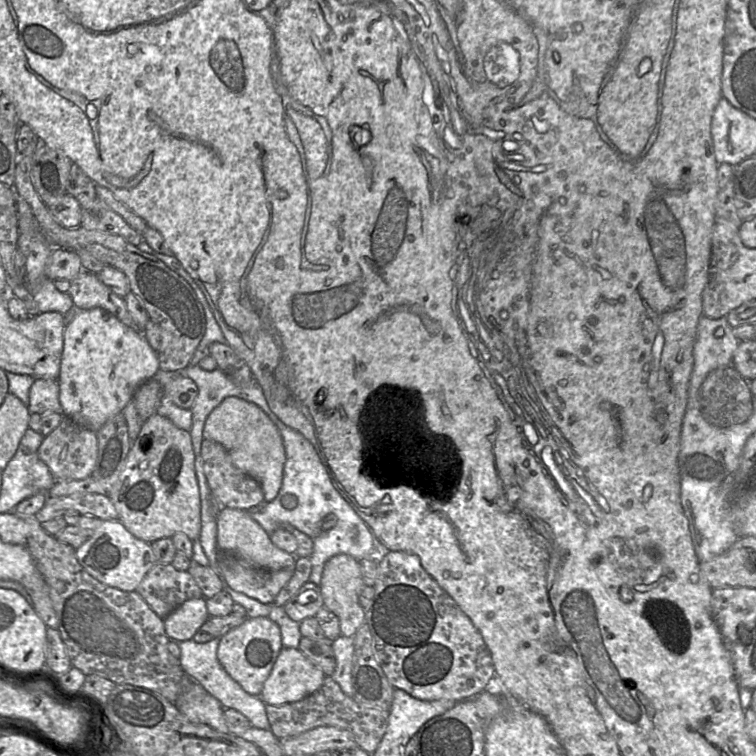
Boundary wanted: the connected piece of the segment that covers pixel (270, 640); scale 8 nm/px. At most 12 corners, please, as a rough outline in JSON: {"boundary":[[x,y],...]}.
{"boundary":[[247,618],[219,639],[217,658],[260,696],[282,649],[279,626]]}

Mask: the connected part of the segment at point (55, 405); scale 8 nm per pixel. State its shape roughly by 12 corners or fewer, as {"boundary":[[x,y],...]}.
{"boundary":[[57,380],[34,381],[28,410],[63,415]]}

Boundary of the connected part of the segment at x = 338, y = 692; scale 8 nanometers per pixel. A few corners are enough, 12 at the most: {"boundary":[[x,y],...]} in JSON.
{"boundary":[[331,676],[308,697],[266,704],[287,739],[321,726],[352,733],[373,754],[389,711],[347,696]]}

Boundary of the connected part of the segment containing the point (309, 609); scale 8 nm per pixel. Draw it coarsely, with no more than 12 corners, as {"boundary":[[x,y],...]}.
{"boundary":[[309,581],[283,606],[296,622],[322,607],[320,587]]}

